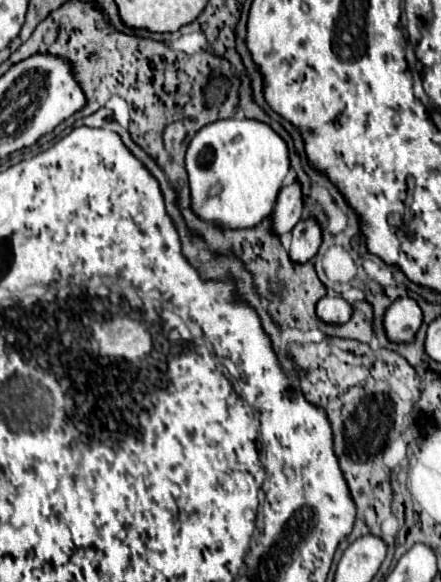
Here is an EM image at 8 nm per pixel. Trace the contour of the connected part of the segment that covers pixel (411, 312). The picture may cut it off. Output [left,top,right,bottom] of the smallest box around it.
[383,297,423,343]

